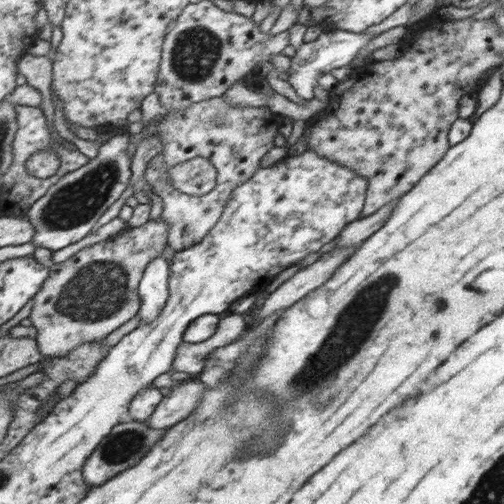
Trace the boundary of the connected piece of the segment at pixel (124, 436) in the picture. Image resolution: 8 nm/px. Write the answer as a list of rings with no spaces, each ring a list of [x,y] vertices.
[[[132,420],[116,424],[111,428],[111,432],[93,449],[91,455],[85,460],[83,469],[81,469],[83,482],[89,486],[99,486],[107,483],[107,481],[115,477],[115,475],[131,469],[131,466],[139,463],[139,461],[145,457],[147,451],[164,436],[165,431],[166,428],[151,428],[146,421]]]

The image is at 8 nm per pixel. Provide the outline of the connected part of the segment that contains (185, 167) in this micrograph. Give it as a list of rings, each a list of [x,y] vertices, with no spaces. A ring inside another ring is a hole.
[[[201,157],[177,163],[166,170],[168,183],[179,192],[191,196],[207,194],[214,187],[214,166]]]

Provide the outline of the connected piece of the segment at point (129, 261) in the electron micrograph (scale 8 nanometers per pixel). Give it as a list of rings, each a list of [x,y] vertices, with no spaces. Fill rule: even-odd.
[[[148,220],[141,226],[123,230],[109,240],[97,244],[89,242],[88,246],[81,248],[67,260],[53,263],[49,267],[48,278],[33,296],[28,315],[31,326],[36,330],[36,345],[42,356],[65,356],[80,344],[105,339],[112,330],[131,320],[140,306],[136,293],[139,290],[140,279],[150,262],[161,256],[167,238],[168,224],[165,224],[165,221]]]

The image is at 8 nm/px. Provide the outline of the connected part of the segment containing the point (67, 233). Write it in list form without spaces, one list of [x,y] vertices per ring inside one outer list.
[[[128,133],[113,135],[103,141],[94,158],[89,159],[82,167],[62,176],[45,194],[37,199],[27,210],[26,220],[32,226],[29,242],[49,251],[60,251],[61,248],[83,239],[99,217],[127,188],[131,170],[131,157],[125,151],[130,143]]]

